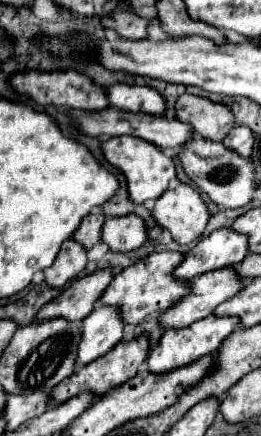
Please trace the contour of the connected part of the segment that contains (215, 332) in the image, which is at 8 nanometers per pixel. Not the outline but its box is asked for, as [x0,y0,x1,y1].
[147,316,237,374]

